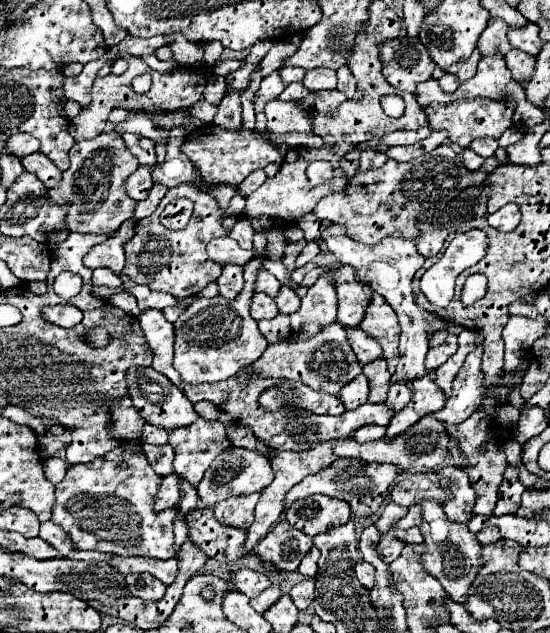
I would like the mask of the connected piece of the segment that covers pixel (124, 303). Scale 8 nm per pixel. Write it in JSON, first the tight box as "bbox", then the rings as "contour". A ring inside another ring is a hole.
{"bbox":[109,291,139,317],"contour":[[[127,291],[115,293],[115,295],[109,299],[109,303],[113,303],[115,307],[121,307],[125,313],[129,313],[129,315],[133,315],[133,317],[137,317],[137,315],[139,315],[137,301],[135,301],[135,297],[133,297],[133,295],[129,295]]]}

